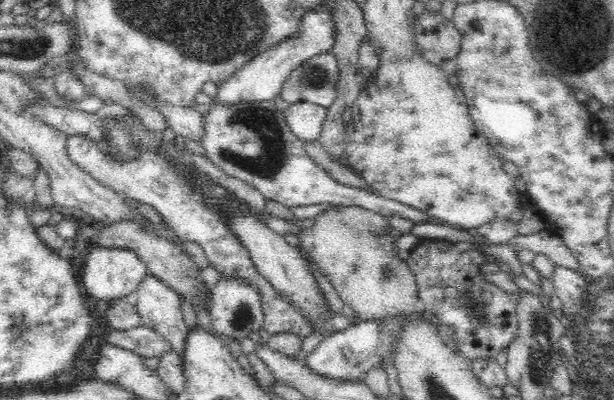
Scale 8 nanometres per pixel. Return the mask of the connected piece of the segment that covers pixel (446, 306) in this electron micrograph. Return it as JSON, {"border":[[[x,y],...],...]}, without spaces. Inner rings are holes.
{"border":[[[419,238],[406,261],[416,280],[424,318],[435,326],[452,327],[454,343],[451,345],[469,360],[495,359],[513,342],[519,328],[516,294],[510,294],[482,278],[483,272],[478,267],[484,261],[492,261],[492,258],[482,254],[475,244],[465,252],[458,252],[453,242],[437,238]]]}

